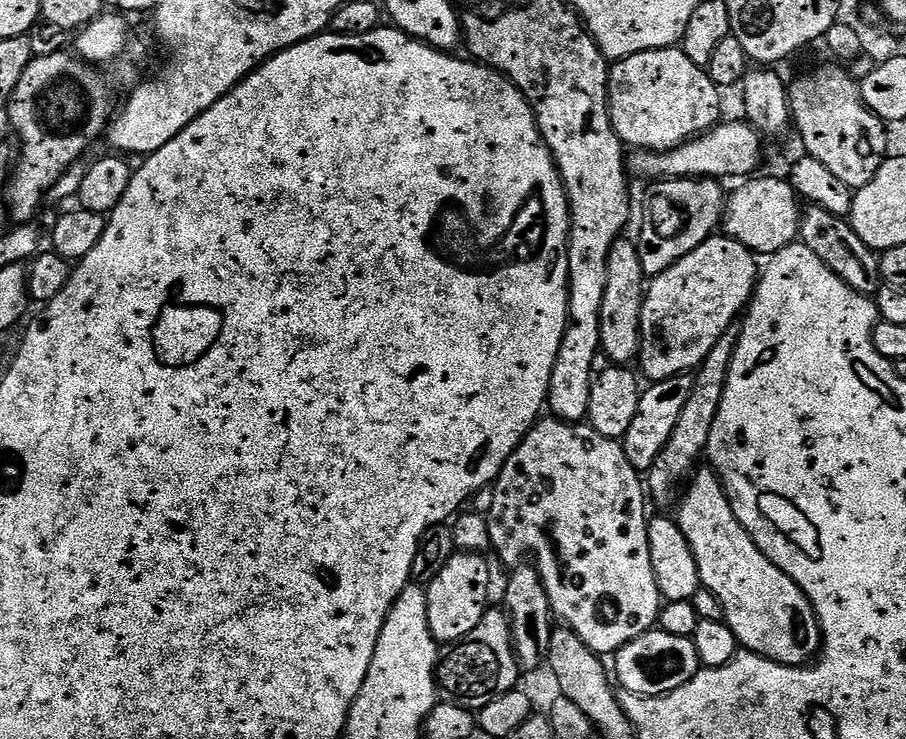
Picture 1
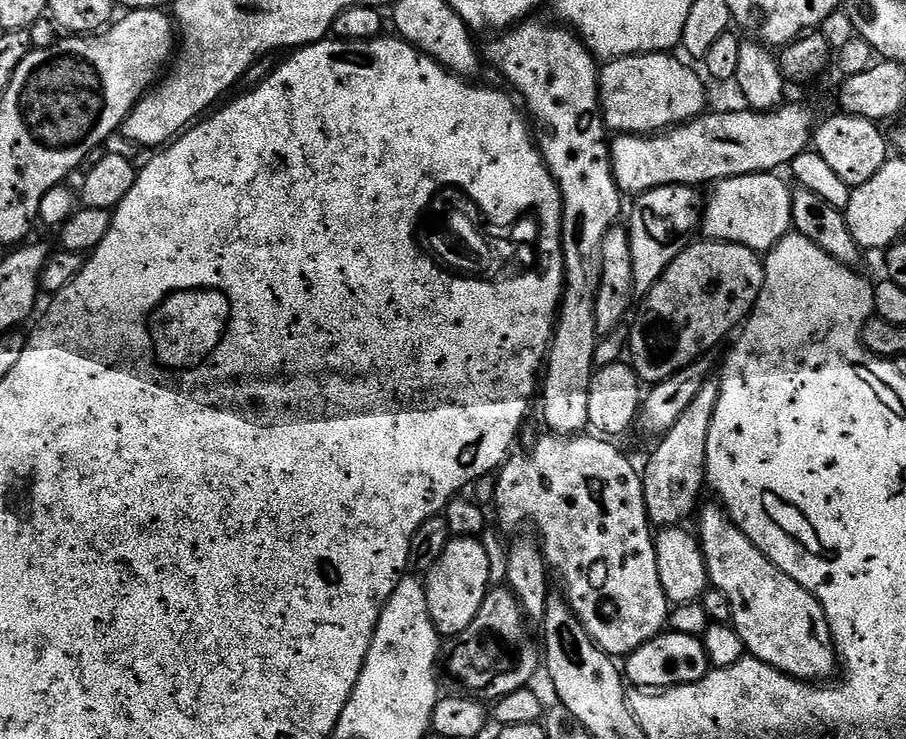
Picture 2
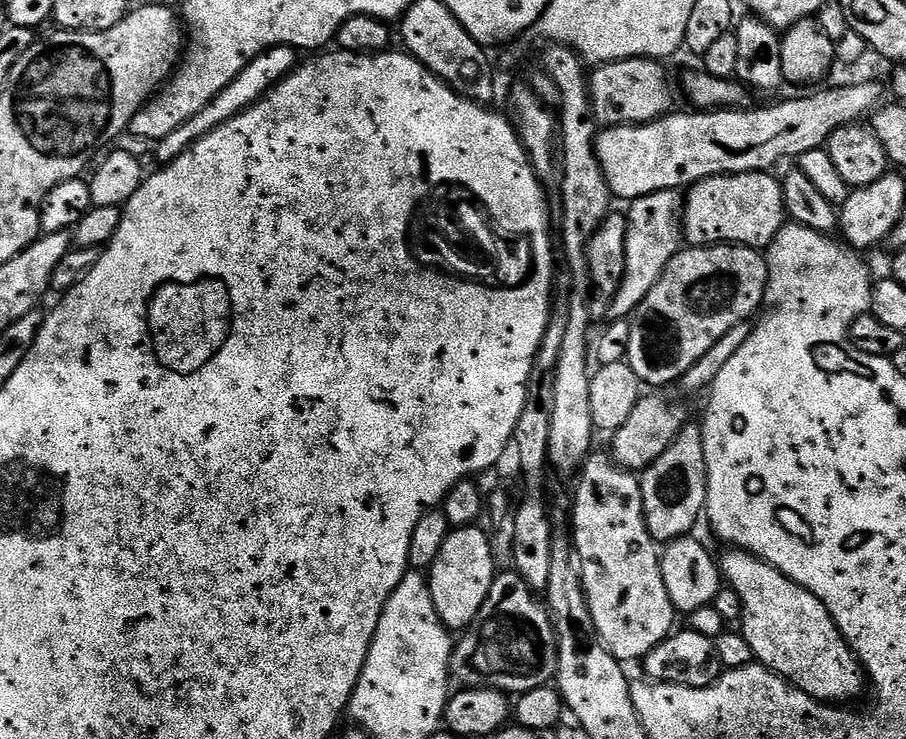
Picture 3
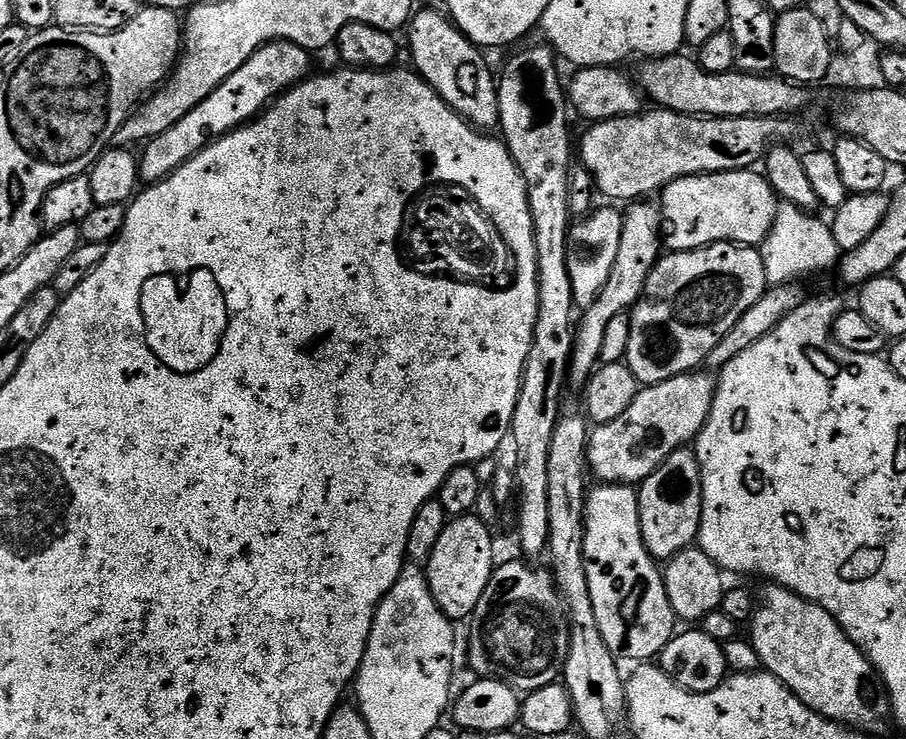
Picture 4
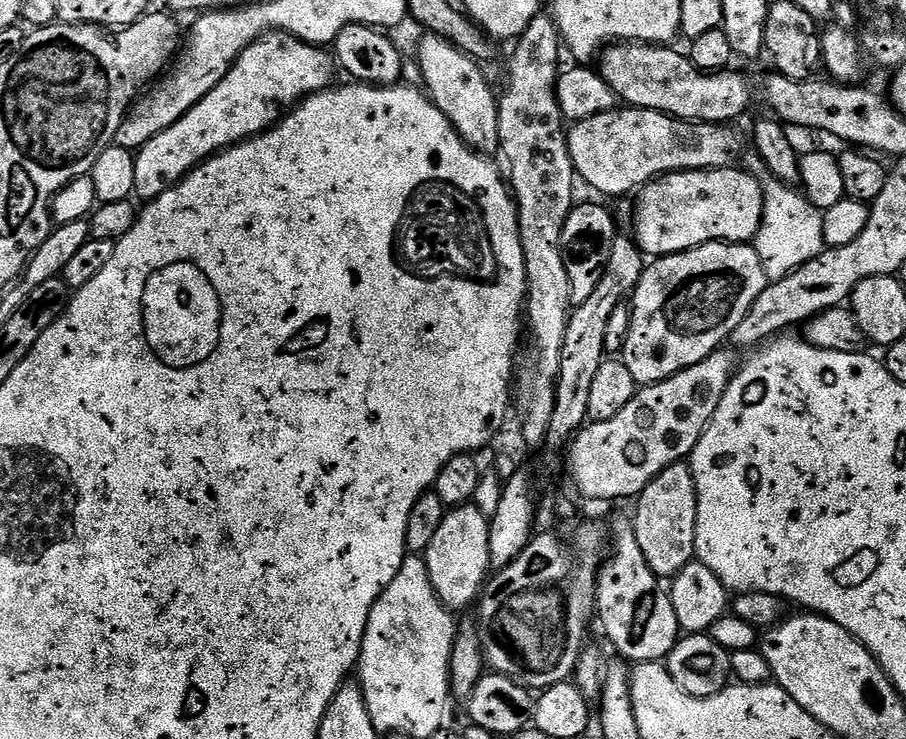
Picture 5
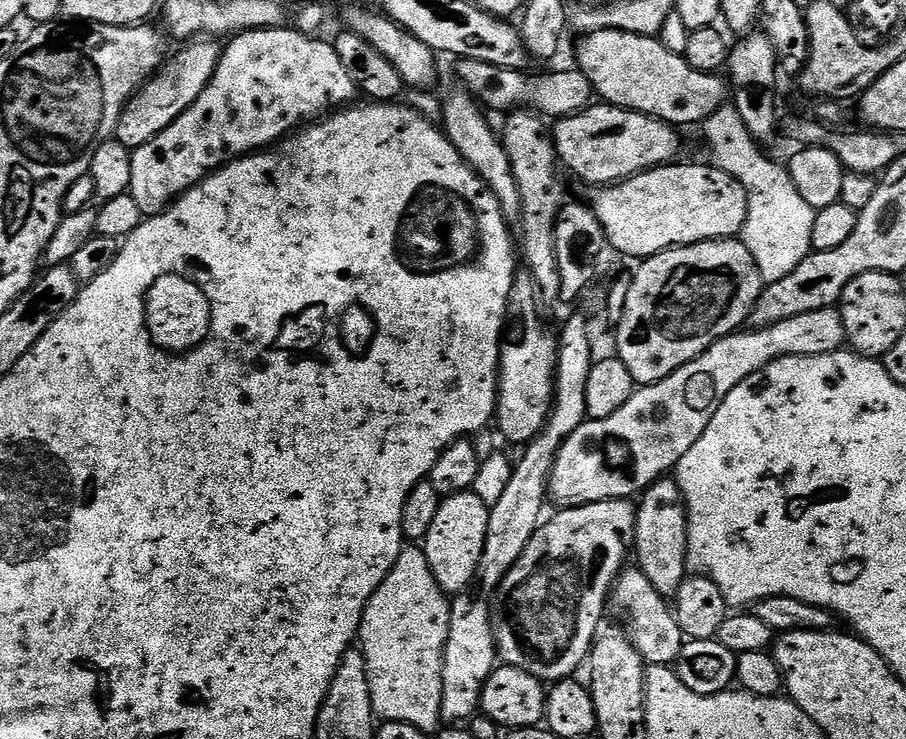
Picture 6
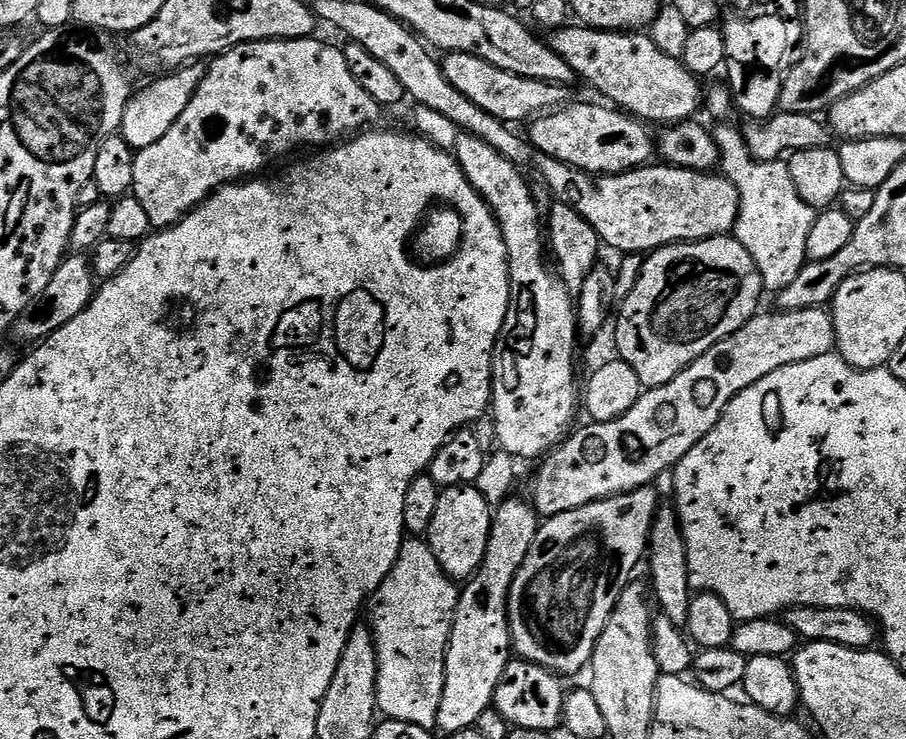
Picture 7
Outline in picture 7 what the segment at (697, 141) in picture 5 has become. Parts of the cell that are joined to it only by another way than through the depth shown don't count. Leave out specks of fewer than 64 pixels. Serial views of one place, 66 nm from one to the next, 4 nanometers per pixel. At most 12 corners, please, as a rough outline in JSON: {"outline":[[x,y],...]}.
{"outline":[[603,103],[531,121],[539,152],[601,176],[653,159],[647,123]]}

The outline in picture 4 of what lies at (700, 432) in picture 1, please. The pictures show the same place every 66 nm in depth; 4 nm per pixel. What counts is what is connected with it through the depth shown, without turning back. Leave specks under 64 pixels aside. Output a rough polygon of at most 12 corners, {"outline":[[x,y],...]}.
{"outline":[[675,451],[641,481],[639,529],[654,560],[697,541],[701,470]]}

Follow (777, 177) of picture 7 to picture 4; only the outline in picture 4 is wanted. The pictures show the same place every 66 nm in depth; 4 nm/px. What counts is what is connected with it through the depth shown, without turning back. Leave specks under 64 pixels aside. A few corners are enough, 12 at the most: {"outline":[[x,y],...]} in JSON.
{"outline":[[787,202],[758,248],[769,285],[842,256],[831,227]]}

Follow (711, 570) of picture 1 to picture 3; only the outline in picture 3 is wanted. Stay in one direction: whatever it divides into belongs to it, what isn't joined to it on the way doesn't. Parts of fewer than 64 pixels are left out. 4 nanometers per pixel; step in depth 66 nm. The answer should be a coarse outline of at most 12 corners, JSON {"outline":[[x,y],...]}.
{"outline":[[749,552],[718,560],[753,657],[841,706],[866,673],[830,610]]}

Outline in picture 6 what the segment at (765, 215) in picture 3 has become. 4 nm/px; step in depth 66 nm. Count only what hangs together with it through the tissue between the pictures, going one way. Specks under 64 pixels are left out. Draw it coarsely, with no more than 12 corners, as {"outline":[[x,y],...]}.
{"outline":[[711,163],[595,189],[609,245],[647,258],[743,233],[746,190]]}

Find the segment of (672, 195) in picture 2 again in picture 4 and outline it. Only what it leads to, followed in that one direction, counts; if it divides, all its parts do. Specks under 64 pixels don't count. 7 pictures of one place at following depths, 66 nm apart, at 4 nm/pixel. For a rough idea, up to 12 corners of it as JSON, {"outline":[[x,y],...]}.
{"outline":[[652,202],[624,212],[622,243],[598,302],[575,325],[567,383],[601,363],[606,326],[644,292],[662,255]]}

